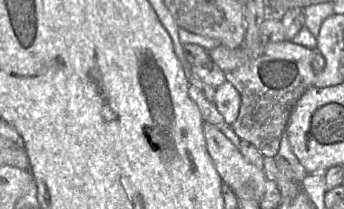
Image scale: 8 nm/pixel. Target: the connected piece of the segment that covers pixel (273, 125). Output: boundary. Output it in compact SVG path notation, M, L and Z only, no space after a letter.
M284 40L267 43L257 58L248 57L242 48L231 49L223 44L207 52L224 73L226 81L240 94L239 114L231 125L232 130L264 157L274 157L294 105L309 87L314 86L314 50Z

